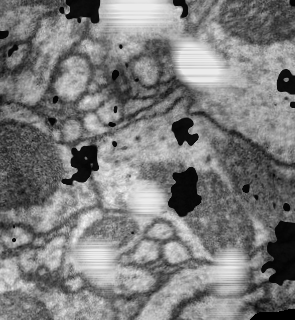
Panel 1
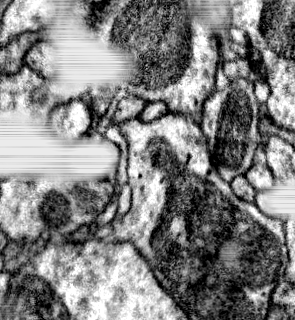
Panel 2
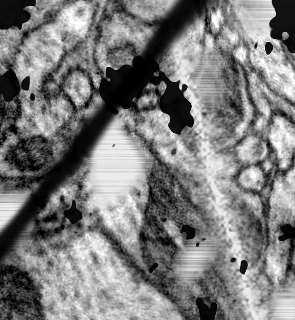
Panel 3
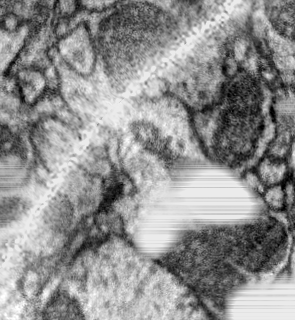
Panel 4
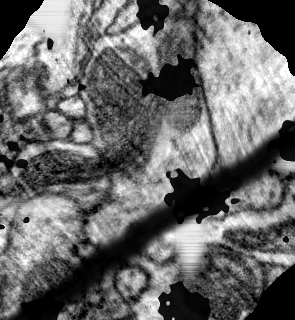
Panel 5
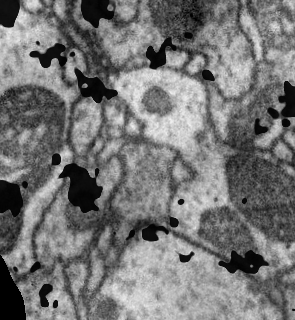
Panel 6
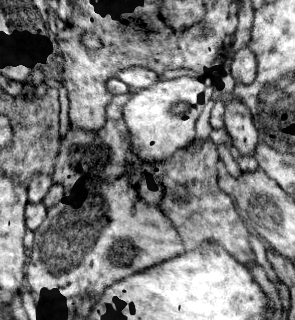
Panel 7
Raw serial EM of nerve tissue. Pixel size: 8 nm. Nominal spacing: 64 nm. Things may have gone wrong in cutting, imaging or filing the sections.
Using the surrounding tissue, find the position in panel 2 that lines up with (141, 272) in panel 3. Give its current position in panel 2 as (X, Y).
(149, 273)

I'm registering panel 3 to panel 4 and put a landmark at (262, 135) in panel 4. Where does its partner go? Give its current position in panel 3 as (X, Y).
(239, 118)

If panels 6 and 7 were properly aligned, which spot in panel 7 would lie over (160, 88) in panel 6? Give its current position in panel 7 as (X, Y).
(167, 100)

